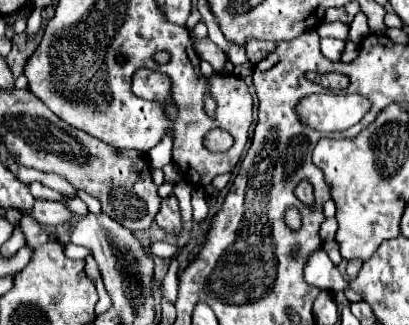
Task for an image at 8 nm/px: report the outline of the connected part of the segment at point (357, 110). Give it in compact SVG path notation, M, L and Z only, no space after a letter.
M312 94L296 107L301 122L320 132L342 132L358 124L372 108L370 100L360 94Z

